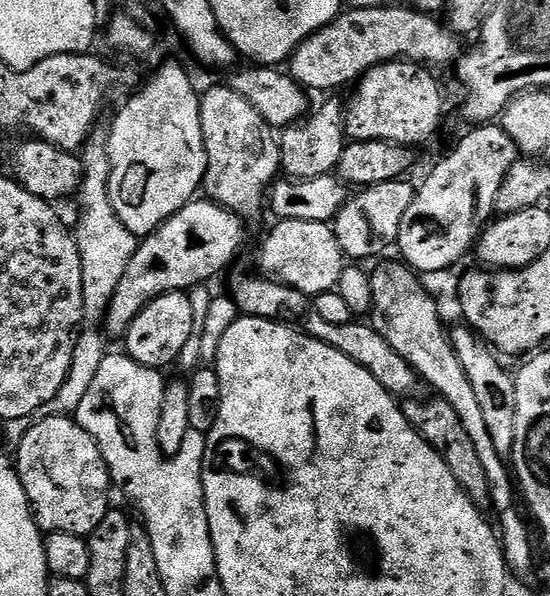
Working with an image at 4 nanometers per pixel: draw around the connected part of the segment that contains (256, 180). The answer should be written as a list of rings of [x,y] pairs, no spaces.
[[[227,84],[211,87],[200,99],[203,144],[207,152],[204,197],[225,206],[241,219],[250,220],[266,209],[269,187],[281,170],[278,135],[250,102]]]

